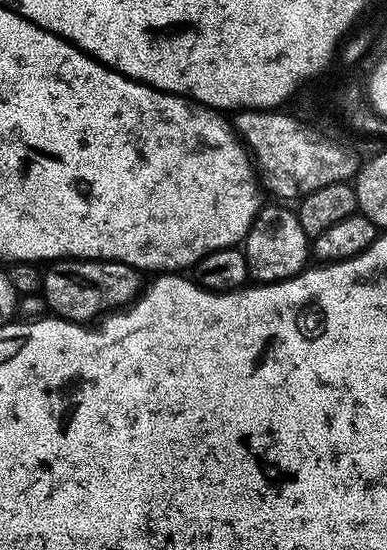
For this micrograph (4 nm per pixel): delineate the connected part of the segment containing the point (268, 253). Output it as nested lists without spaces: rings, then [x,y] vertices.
[[[274,204],[278,206],[266,206],[263,205],[261,209],[259,209],[258,215],[254,218],[254,223],[250,225],[250,231],[245,236],[244,239],[244,253],[246,256],[246,273],[249,275],[251,279],[255,283],[265,284],[267,282],[283,282],[285,278],[291,278],[292,276],[296,276],[300,271],[307,269],[308,261],[306,262],[306,257],[309,259],[312,254],[312,242],[311,239],[304,232],[304,228],[300,228],[300,220],[298,219],[297,213],[293,209],[285,210],[285,205],[282,204]]]

